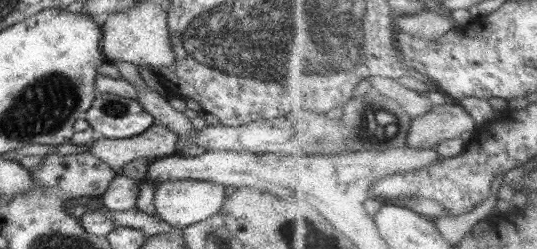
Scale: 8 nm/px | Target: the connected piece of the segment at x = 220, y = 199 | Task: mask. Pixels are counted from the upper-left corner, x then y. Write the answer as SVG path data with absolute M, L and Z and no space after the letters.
M172 180L169 183L159 183L155 187L153 205L157 217L171 224L173 228L183 229L213 217L219 212L226 199L224 186L202 180Z

